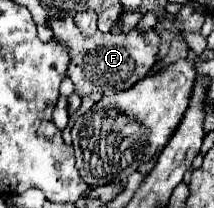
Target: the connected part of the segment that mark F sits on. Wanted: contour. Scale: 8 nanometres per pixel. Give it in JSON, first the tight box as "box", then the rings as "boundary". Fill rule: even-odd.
{"box":[47,17,161,95],"boundary":[[[47,17],[47,25],[53,35],[67,41],[71,49],[71,65],[69,65],[67,75],[75,85],[75,93],[101,91],[101,95],[109,95],[109,93],[125,91],[153,69],[157,53],[159,53],[161,37],[157,35],[155,29],[147,29],[147,31],[133,29],[121,35],[97,31],[95,35],[85,37],[73,23],[73,17],[63,17],[63,19]]]}

